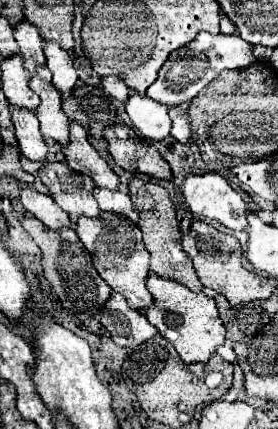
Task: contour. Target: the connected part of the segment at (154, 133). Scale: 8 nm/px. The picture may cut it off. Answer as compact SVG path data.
M131 94L129 102L125 104L125 110L133 122L133 126L139 130L139 134L145 140L161 142L171 134L171 118L169 108L151 100L145 94Z

